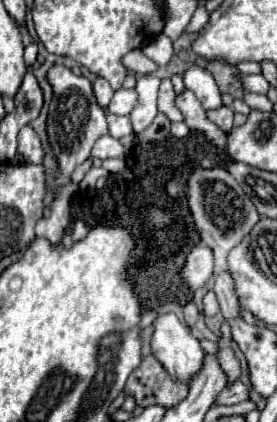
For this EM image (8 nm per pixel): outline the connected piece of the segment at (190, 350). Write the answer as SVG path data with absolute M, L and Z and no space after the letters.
M173 312L155 316L153 334L151 334L151 350L153 350L153 356L167 368L167 372L175 380L183 380L183 382L189 382L199 372L203 364L203 356L205 356L199 340L191 336L189 328Z

